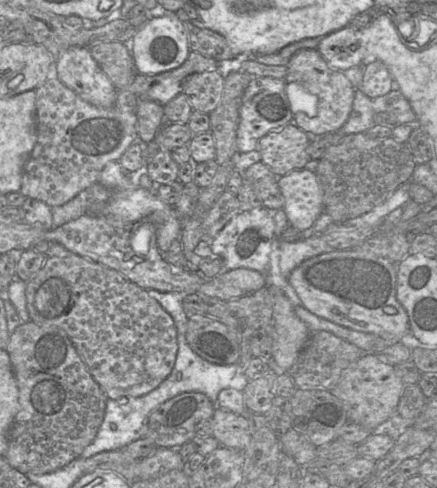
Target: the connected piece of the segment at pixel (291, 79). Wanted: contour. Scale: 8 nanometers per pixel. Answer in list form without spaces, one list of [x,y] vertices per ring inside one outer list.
[[[317,49],[297,51],[287,64],[288,72],[284,78],[286,94],[293,114],[293,123],[310,136],[339,130],[349,118],[355,95],[355,88],[343,72],[331,68]]]

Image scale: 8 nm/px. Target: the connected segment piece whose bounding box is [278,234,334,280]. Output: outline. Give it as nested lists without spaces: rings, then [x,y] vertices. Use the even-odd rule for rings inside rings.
[[[314,234],[296,243],[279,241],[280,260],[279,267],[284,278],[287,280],[290,273],[302,262],[326,253],[334,251],[322,238],[320,234]]]

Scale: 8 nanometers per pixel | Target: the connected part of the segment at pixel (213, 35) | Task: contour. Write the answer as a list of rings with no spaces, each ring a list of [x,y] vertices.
[[[179,17],[178,19],[183,23],[188,34],[189,49],[200,53],[203,56],[214,58],[217,61],[223,61],[232,59],[235,57],[231,48],[229,47],[226,39],[217,32],[214,32],[207,28],[204,23],[198,20],[183,21]]]

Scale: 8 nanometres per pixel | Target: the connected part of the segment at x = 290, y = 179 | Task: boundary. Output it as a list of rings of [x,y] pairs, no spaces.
[[[298,169],[278,177],[284,197],[283,210],[289,224],[300,231],[313,226],[324,211],[322,190],[317,176],[307,169]]]

